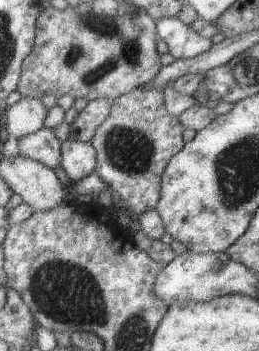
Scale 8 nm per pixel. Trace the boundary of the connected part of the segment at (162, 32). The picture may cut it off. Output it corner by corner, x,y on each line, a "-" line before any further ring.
163,17
154,21
158,39
167,45
168,53
175,59
193,58
211,47
209,38
200,37
177,17

